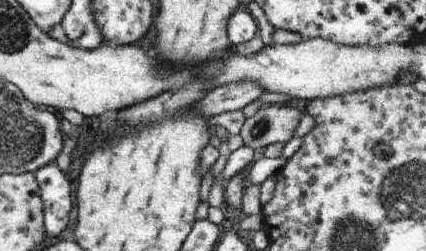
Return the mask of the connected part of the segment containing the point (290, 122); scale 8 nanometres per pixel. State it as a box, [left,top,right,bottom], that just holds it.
[241,103,303,149]

